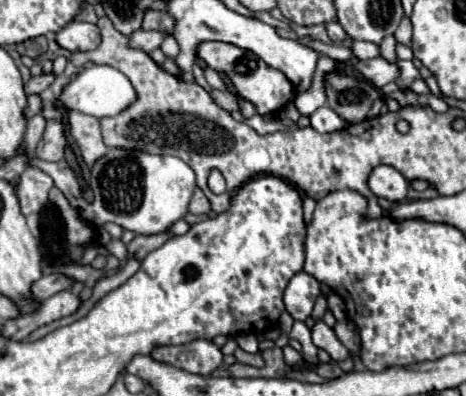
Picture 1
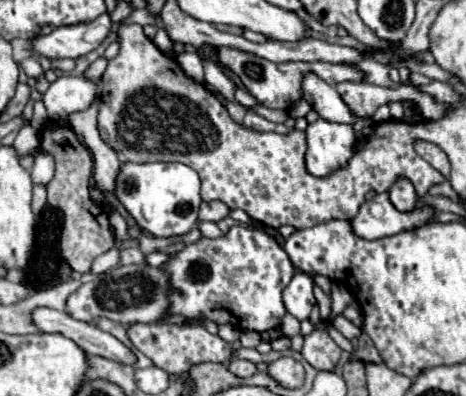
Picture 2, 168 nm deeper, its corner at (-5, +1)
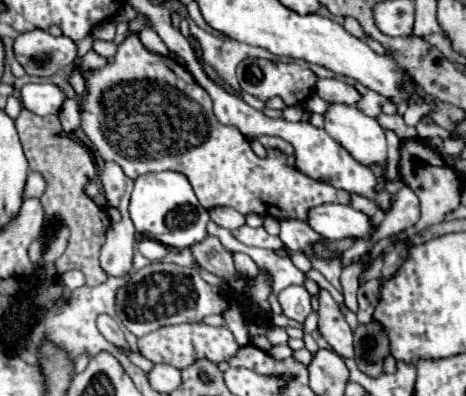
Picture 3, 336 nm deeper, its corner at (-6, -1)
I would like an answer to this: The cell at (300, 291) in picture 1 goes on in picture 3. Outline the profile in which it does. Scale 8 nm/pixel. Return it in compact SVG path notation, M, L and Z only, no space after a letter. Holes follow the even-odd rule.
M303 285L285 287L279 293L279 303L281 303L283 315L297 323L303 323L305 317L311 313L311 295Z

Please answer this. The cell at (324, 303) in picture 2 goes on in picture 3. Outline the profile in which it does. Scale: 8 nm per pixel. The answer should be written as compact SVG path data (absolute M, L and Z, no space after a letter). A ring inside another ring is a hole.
M319 291L318 329L335 352L353 358L353 333L329 291Z

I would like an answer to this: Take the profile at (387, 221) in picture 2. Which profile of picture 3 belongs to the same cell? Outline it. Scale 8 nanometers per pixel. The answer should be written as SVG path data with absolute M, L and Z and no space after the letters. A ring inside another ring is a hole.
M325 203L309 209L307 225L325 239L345 239L345 237L371 237L375 227L371 219L349 205Z

